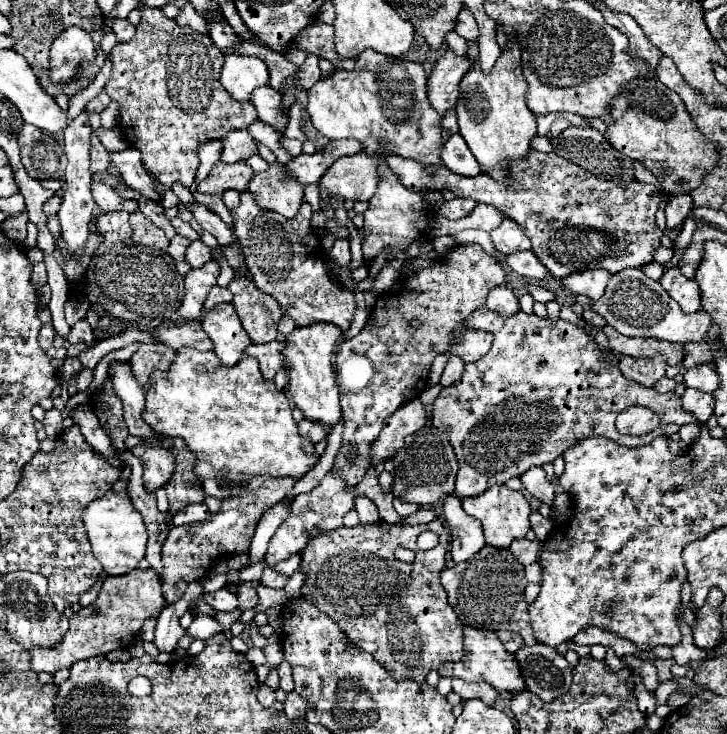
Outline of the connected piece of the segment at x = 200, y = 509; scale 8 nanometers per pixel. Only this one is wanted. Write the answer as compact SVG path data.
M205 502L189 504L189 506L185 506L183 510L179 510L179 512L173 514L173 524L179 526L179 524L191 524L191 522L195 524L195 522L203 522L203 520L207 520L209 514L211 514L211 512L209 512L209 508L207 508Z

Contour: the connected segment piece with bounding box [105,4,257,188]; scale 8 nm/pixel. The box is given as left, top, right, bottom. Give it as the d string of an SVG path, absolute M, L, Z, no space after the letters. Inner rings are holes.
M139 4L137 10L141 12L141 22L137 24L135 40L131 38L125 44L115 44L115 48L109 52L113 70L109 82L105 84L105 90L113 100L119 102L121 132L125 140L141 152L143 166L149 168L151 176L167 188L173 182L191 186L195 180L195 170L199 166L195 148L199 144L225 136L233 128L247 128L257 120L255 108L251 104L233 100L231 94L221 86L219 74L223 66L223 52L213 44L209 36L201 36L193 28L175 24L175 20L167 18L161 8Z

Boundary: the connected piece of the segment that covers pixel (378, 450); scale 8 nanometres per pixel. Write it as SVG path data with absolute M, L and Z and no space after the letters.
M411 400L403 404L393 416L389 416L383 422L383 430L379 434L379 440L371 444L371 468L375 468L379 462L391 458L397 448L403 446L403 438L417 432L425 424L425 406L417 400Z

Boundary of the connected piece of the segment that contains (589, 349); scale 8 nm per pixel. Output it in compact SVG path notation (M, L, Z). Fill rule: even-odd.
M481 306L467 318L465 324L469 328L489 330L493 334L493 346L481 360L465 364L465 370L455 384L441 388L431 412L433 426L445 432L459 460L459 472L455 480L455 496L459 498L479 496L495 484L505 484L513 476L523 476L533 466L553 462L555 458L563 456L569 446L587 436L607 436L623 446L639 446L649 444L655 436L665 434L663 426L669 422L679 426L699 424L691 412L683 410L681 398L675 392L659 394L655 388L643 388L641 384L623 378L623 372L619 372L619 358L611 356L611 362L607 362L607 354L603 354L601 346L585 330L571 322L561 318L553 322L549 318L539 318L537 314L525 314L521 310L515 312L515 316L499 316L497 312ZM631 404L651 408L659 418L659 426L643 436L619 434L615 428L615 418Z

